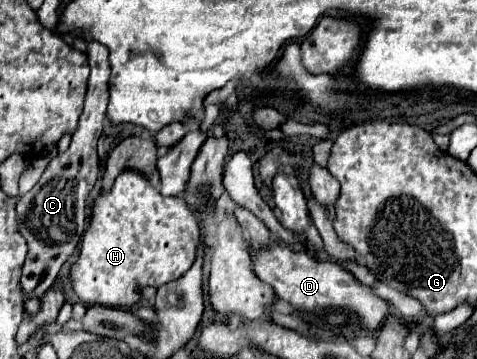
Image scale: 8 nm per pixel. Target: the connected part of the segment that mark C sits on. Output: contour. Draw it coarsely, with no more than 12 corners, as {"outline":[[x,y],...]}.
{"outline":[[89,45],[67,151],[19,197],[23,301],[41,297],[87,227],[109,103],[107,47]]}

